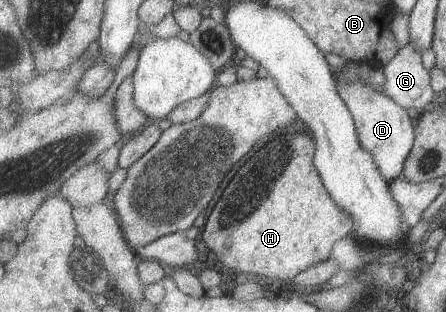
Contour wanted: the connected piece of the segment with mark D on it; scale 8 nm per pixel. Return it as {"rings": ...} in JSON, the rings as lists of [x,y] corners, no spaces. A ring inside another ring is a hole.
{"rings":[[[356,82],[347,85],[339,83],[338,90],[354,115],[362,146],[374,155],[383,177],[389,184],[402,177],[406,161],[416,144],[416,120],[411,119],[405,108],[395,103],[377,86]]]}

